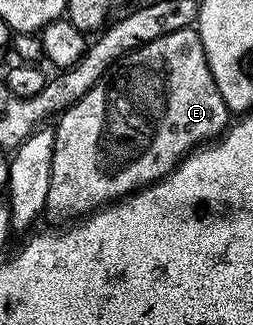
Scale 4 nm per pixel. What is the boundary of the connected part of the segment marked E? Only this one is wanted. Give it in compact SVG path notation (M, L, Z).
M191 28L183 31L171 31L171 35L163 35L121 58L116 66L101 78L98 85L91 87L91 91L87 91L87 95L83 95L83 99L79 99L79 103L75 103L71 108L60 114L57 123L53 135L55 151L51 159L51 187L47 191L47 209L50 214L53 212L57 217L81 219L86 215L96 213L98 209L106 205L111 205L115 201L136 193L138 189L143 189L146 185L153 185L156 181L162 181L194 149L220 137L231 124L231 114L227 103L223 103L223 95L219 95L215 75L211 75L211 67L207 63L207 51L203 51L201 36L197 34L196 28Z

